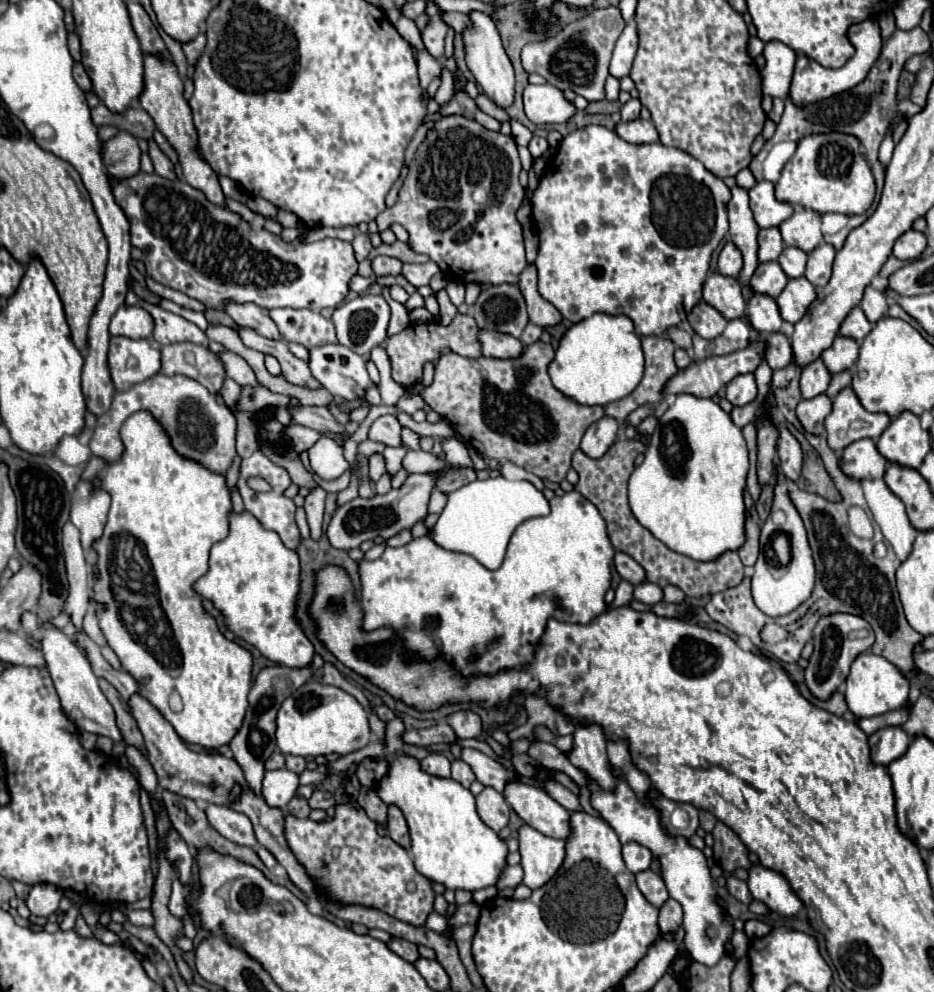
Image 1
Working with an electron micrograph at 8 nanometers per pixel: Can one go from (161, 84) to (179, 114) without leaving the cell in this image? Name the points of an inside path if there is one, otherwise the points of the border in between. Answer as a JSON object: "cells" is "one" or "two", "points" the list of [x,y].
{"cells":"one","points":[[176,96]]}

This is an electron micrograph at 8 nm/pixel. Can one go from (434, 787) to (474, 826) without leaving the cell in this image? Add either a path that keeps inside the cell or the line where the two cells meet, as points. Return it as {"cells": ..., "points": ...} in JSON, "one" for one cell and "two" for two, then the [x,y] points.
{"cells":"one","points":[[459,816],[471,817]]}

